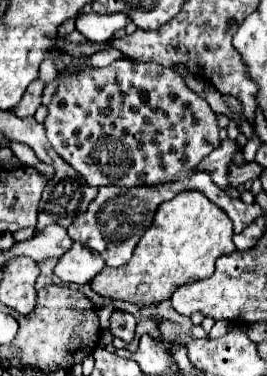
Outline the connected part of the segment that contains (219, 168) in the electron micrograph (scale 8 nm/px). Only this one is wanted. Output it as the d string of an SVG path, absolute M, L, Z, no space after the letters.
M224 140L214 152L210 152L210 156L206 156L206 160L202 160L202 164L198 164L198 170L202 172L210 172L212 180L218 184L219 187L230 189L228 182L228 164L232 162L232 156L238 152L236 142L232 140Z

